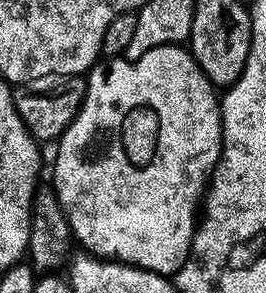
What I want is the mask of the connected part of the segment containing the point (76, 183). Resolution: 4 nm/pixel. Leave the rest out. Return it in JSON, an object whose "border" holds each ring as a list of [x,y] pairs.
{"border":[[[183,45],[158,47],[149,49],[136,59],[126,57],[111,57],[100,61],[86,72],[87,92],[83,98],[81,109],[73,117],[71,124],[63,130],[57,140],[59,148],[55,151],[55,181],[53,188],[55,196],[61,201],[61,209],[71,226],[74,242],[79,243],[84,252],[100,259],[127,263],[131,267],[139,267],[142,271],[152,271],[164,277],[174,276],[182,269],[191,252],[191,242],[195,236],[197,226],[197,212],[201,207],[201,200],[205,195],[211,173],[214,171],[219,154],[223,148],[223,116],[221,114],[221,99],[217,94],[215,84],[200,69],[199,63],[191,55],[190,50]]]}

